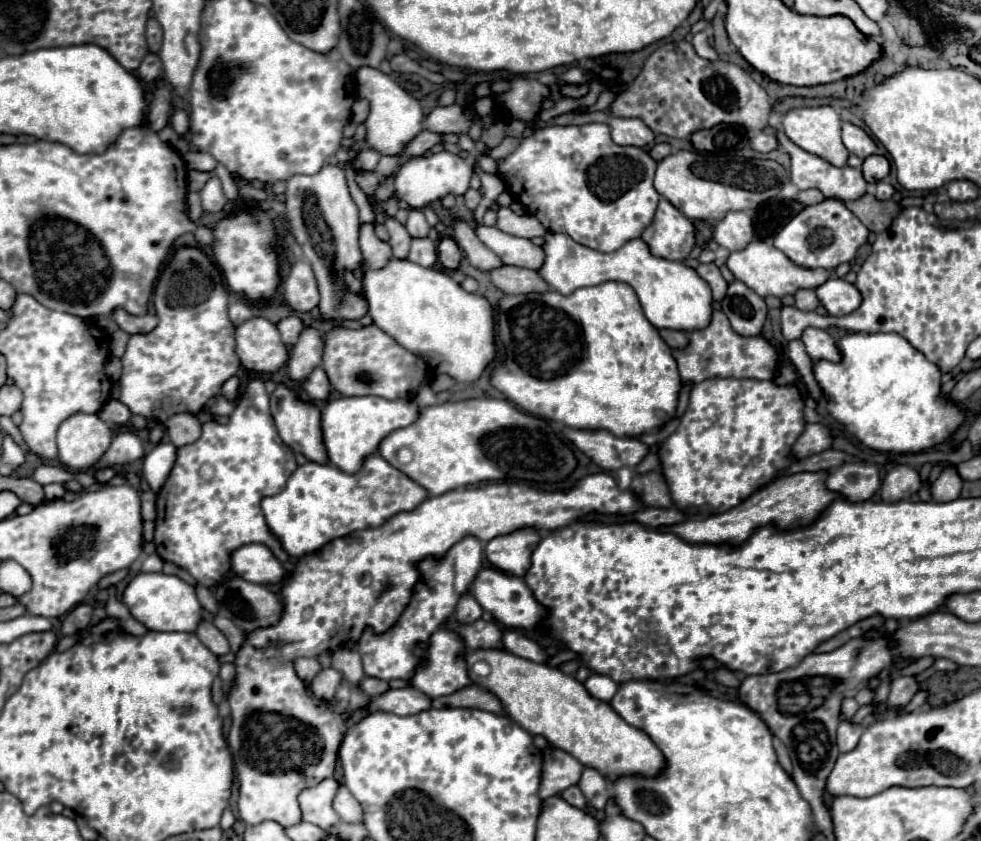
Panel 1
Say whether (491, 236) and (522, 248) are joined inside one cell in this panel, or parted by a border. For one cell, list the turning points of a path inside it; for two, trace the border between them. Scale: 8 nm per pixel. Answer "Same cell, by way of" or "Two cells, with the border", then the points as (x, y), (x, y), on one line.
Same cell, by way of (507, 245)

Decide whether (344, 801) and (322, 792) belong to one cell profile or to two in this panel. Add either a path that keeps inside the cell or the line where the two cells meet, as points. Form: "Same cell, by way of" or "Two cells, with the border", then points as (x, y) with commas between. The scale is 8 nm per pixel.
Two cells, with the border (340, 822), (340, 817), (339, 815), (337, 815), (335, 809), (333, 809), (332, 802), (335, 798), (336, 790), (338, 790), (341, 783)

